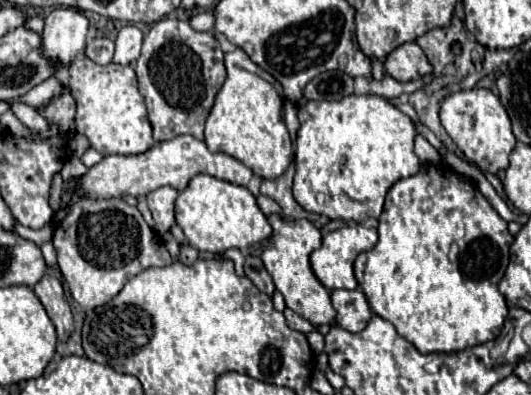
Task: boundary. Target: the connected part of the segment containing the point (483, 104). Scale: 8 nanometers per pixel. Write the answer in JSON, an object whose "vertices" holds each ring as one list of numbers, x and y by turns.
{"vertices":[[473,89,451,93,441,103,441,123,455,145,473,161,481,171,499,173,509,167,509,153,515,147,515,135,511,131,511,121,501,105,501,101,489,89]]}

